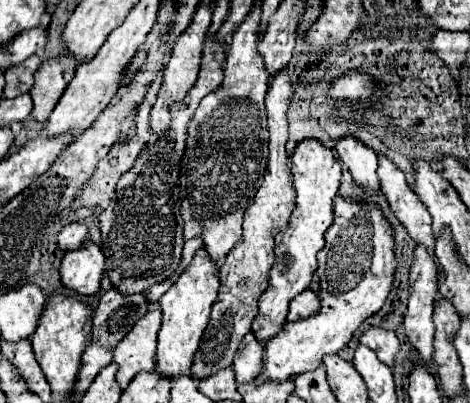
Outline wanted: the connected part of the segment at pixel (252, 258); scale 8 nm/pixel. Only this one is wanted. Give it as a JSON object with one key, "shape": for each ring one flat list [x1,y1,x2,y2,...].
{"shape":[[277,72,271,78,269,90,265,94,265,110,267,110,267,128,269,128,269,160,267,160,267,172,263,176,263,184,257,190,251,206,245,212,243,220,243,236,235,248,225,258,225,264,221,266,221,292,219,300,211,308,211,318,207,324,207,330,201,338,199,350,193,356,193,364,189,370,189,376,195,380,203,380,219,370,225,370,233,364,233,356,239,348,239,342,243,336,251,330,251,322,257,316,257,300,267,288,269,270,275,260,273,254,273,238,275,232,283,230,283,226,289,220,291,208,293,208,293,188,291,188,291,168,289,168,289,156,287,156,287,108,293,98,293,82,285,72]]}

